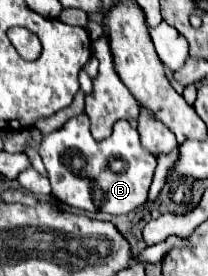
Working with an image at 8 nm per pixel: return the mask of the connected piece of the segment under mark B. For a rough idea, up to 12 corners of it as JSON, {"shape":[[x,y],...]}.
{"shape":[[89,117],[45,135],[57,201],[129,213],[157,159],[119,119],[95,141]]}

